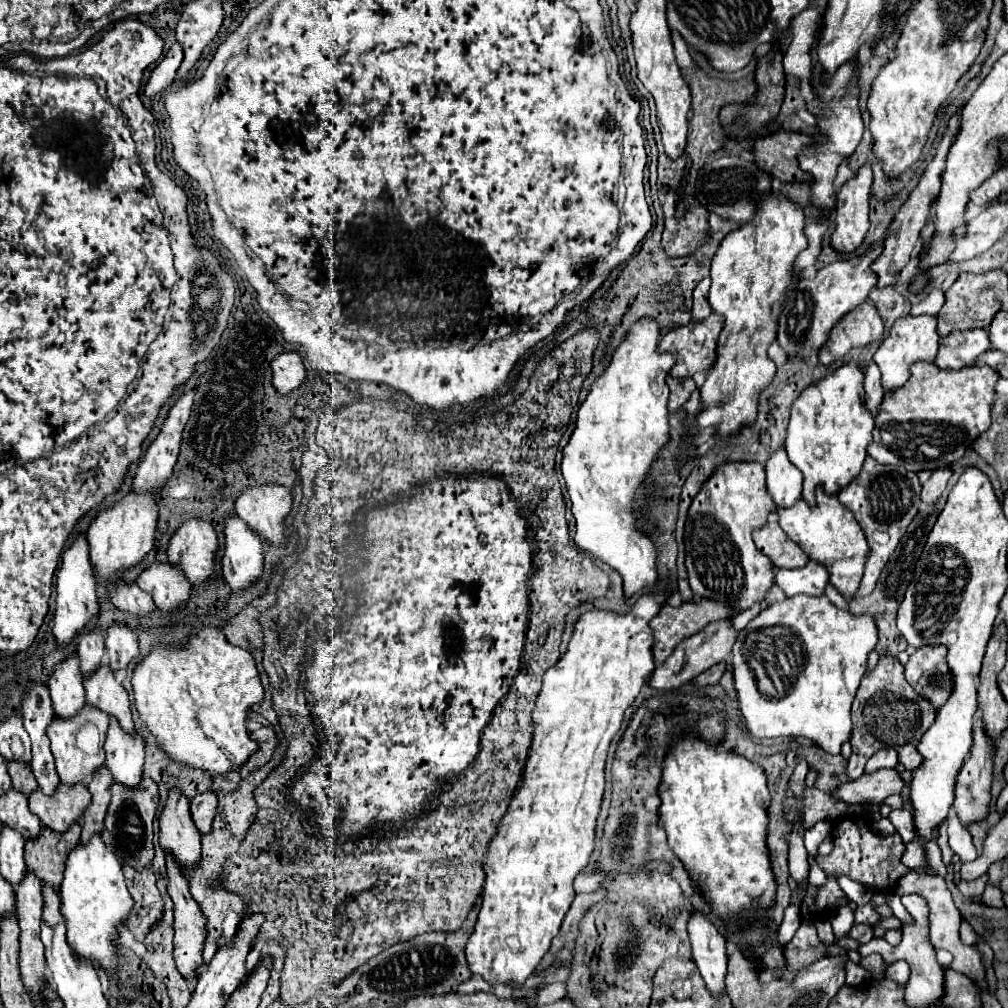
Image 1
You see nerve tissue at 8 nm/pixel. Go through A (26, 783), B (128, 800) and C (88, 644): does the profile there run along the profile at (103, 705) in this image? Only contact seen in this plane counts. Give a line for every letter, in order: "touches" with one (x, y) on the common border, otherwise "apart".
A: apart
B: apart
C: touches (95, 670)

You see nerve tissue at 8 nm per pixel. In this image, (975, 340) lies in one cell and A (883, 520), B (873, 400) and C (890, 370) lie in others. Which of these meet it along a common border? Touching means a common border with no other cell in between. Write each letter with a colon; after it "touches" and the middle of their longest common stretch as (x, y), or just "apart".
A: touches (891, 464)
B: touches (880, 405)
C: touches (913, 364)

